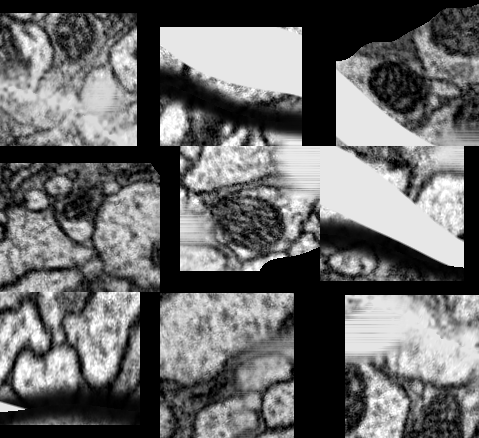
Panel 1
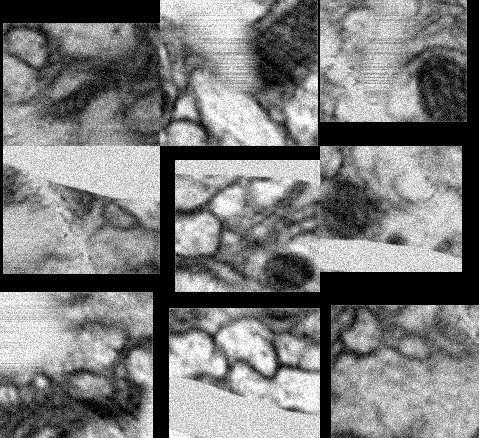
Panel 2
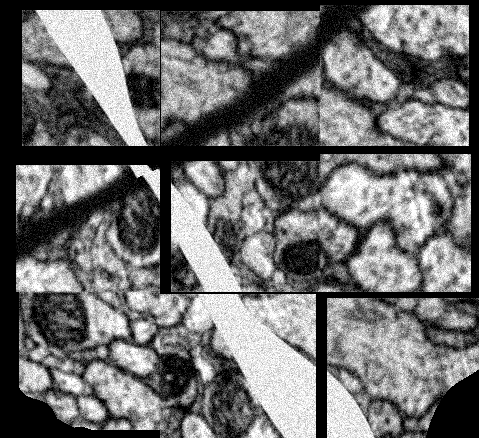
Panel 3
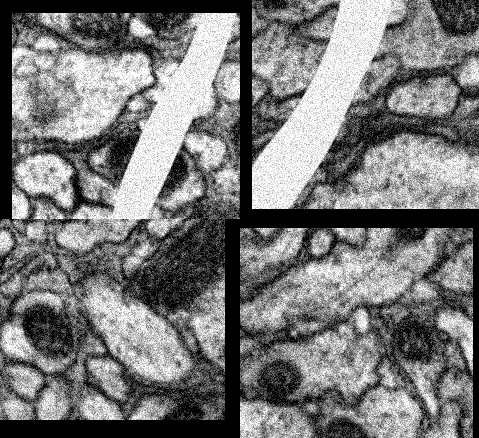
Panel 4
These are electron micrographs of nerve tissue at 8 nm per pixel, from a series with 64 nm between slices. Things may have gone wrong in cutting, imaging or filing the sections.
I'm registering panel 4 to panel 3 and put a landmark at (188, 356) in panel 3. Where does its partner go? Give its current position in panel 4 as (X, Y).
(161, 32)

